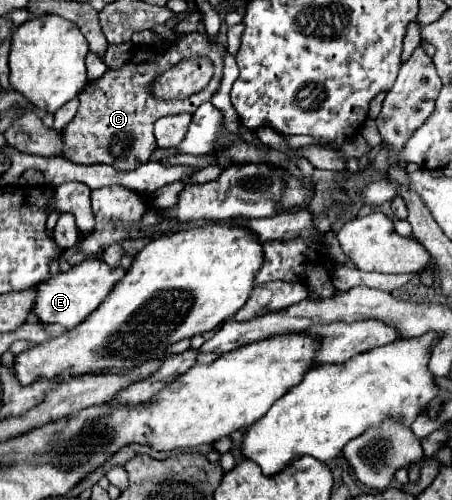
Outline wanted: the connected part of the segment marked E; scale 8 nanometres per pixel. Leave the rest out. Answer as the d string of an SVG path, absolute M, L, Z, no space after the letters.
M87 258L73 266L67 272L59 272L35 286L35 300L33 300L33 314L41 324L61 324L65 328L73 328L81 324L111 292L113 284L123 278L123 268L107 266L103 260Z

